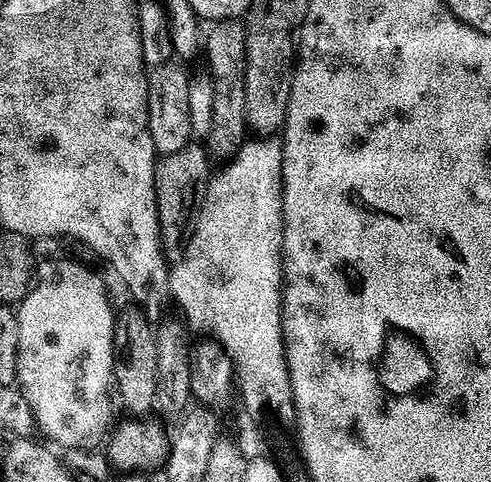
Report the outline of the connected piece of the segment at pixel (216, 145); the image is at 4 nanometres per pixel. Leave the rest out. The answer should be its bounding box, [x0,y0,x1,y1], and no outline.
[205,21,249,159]

